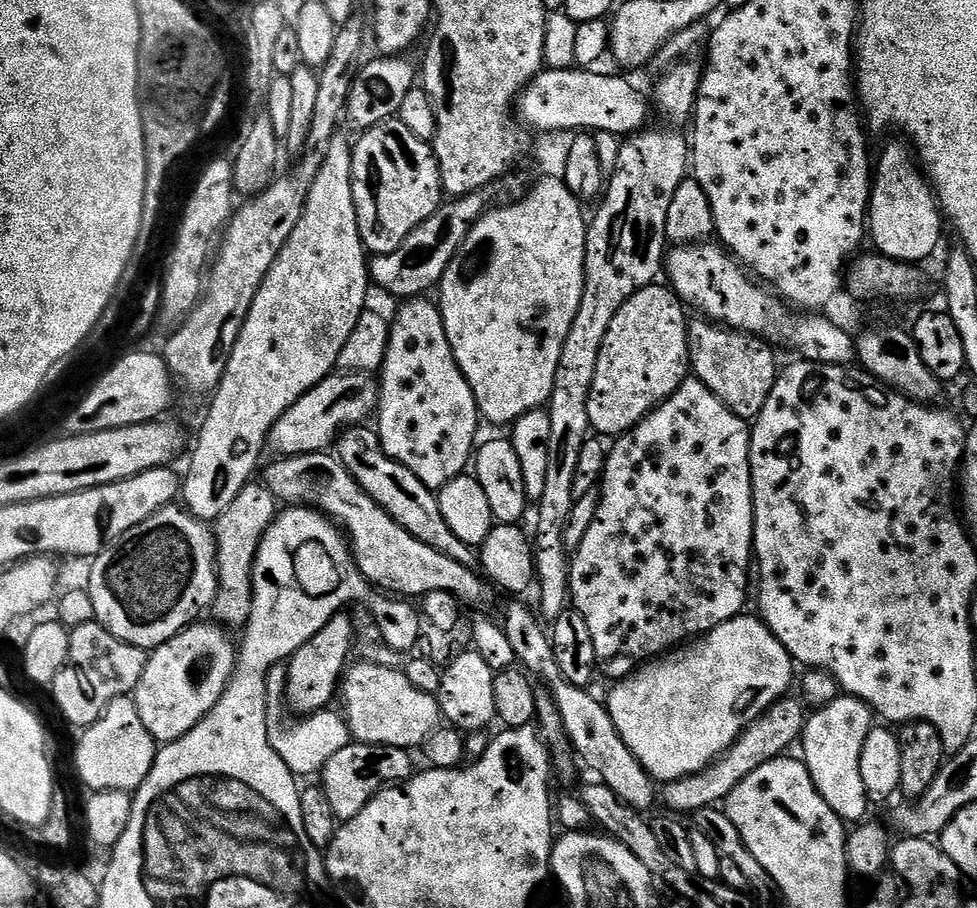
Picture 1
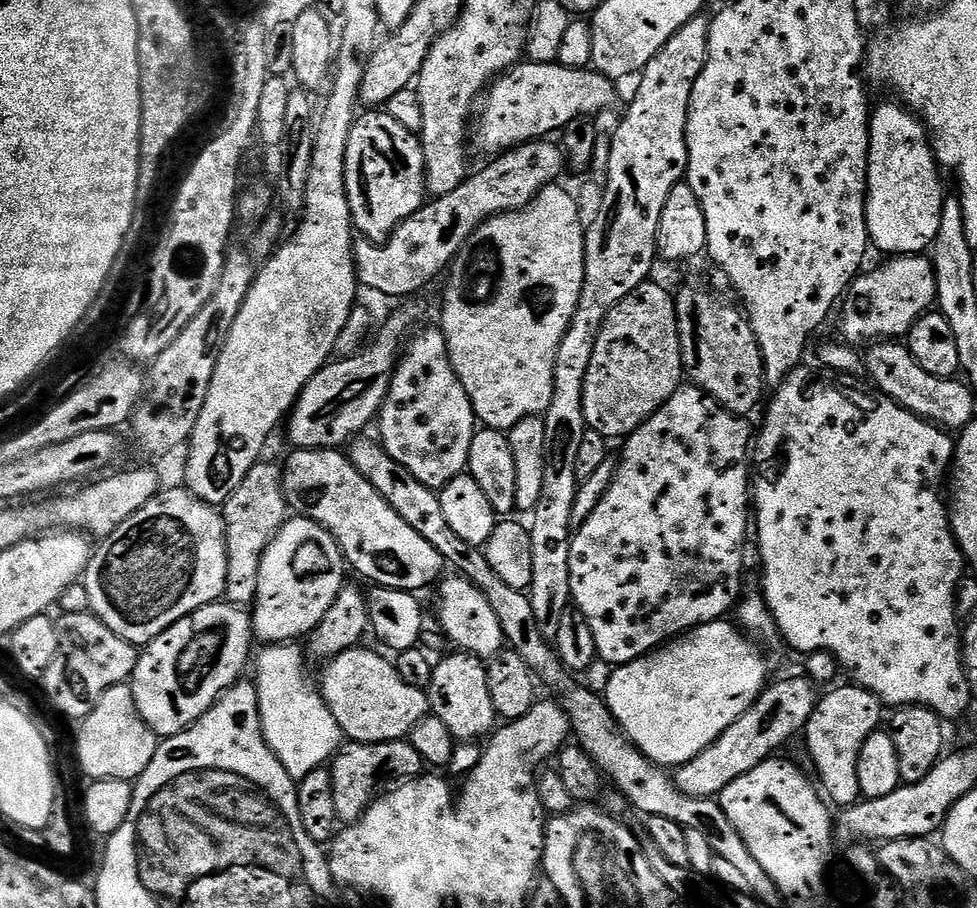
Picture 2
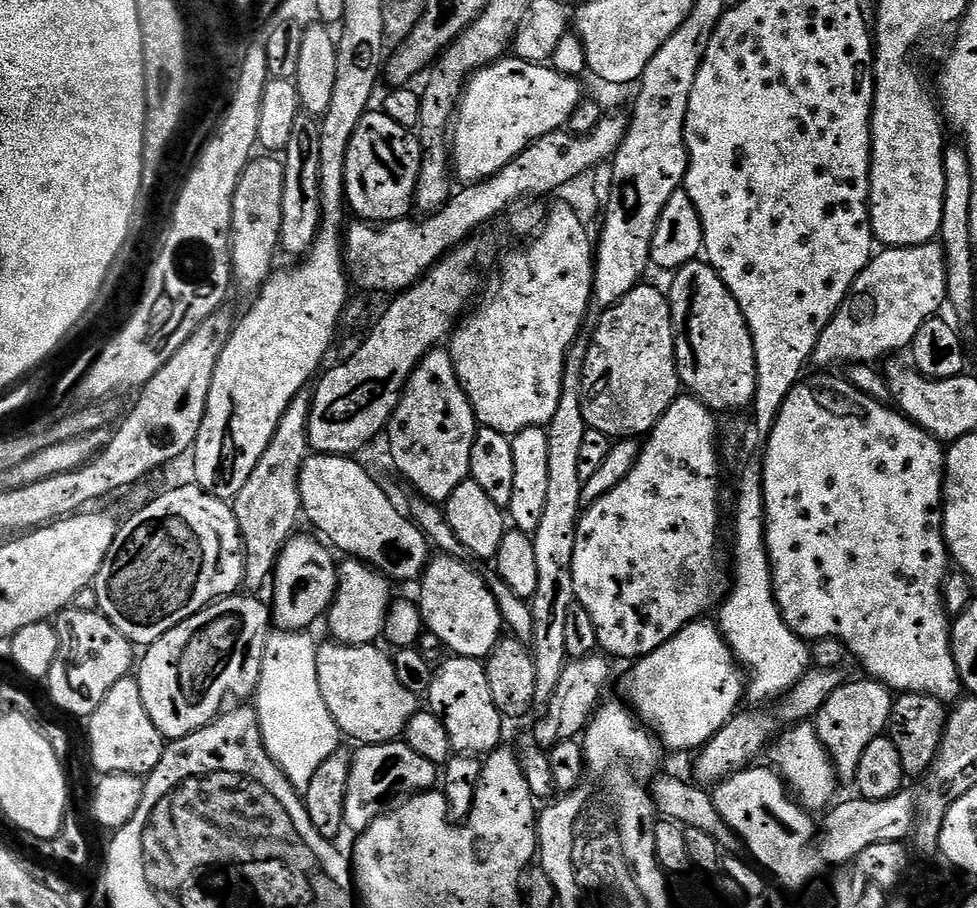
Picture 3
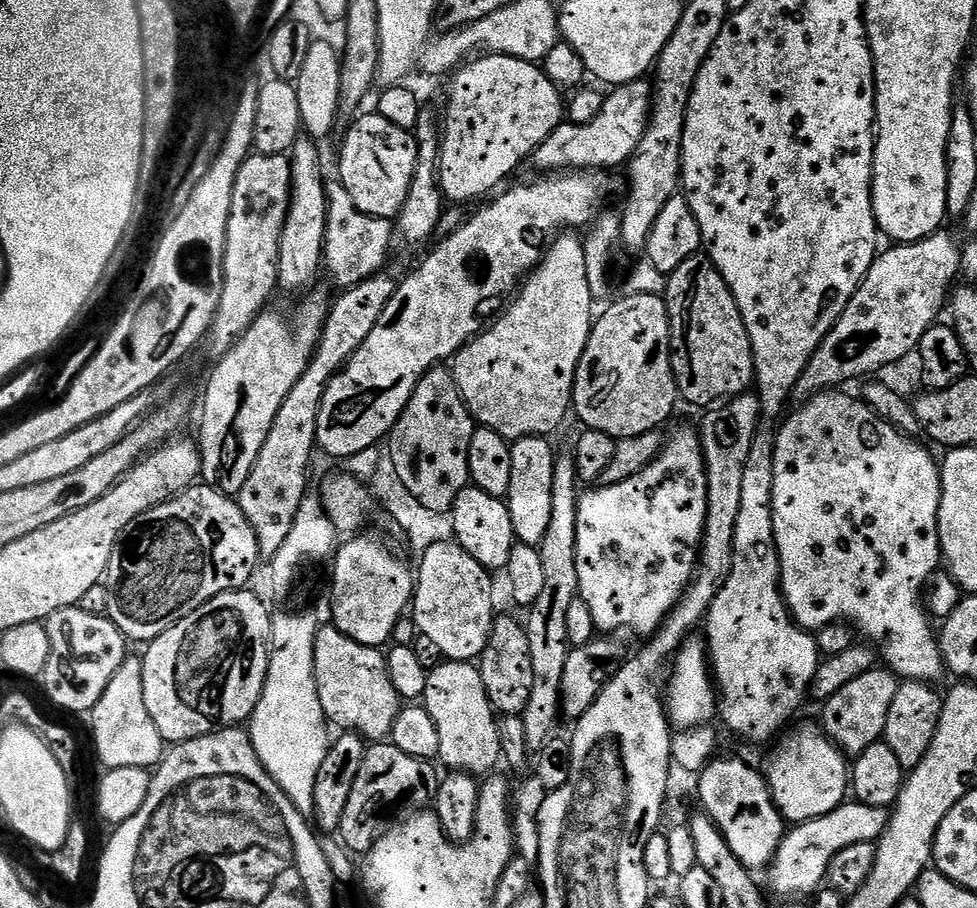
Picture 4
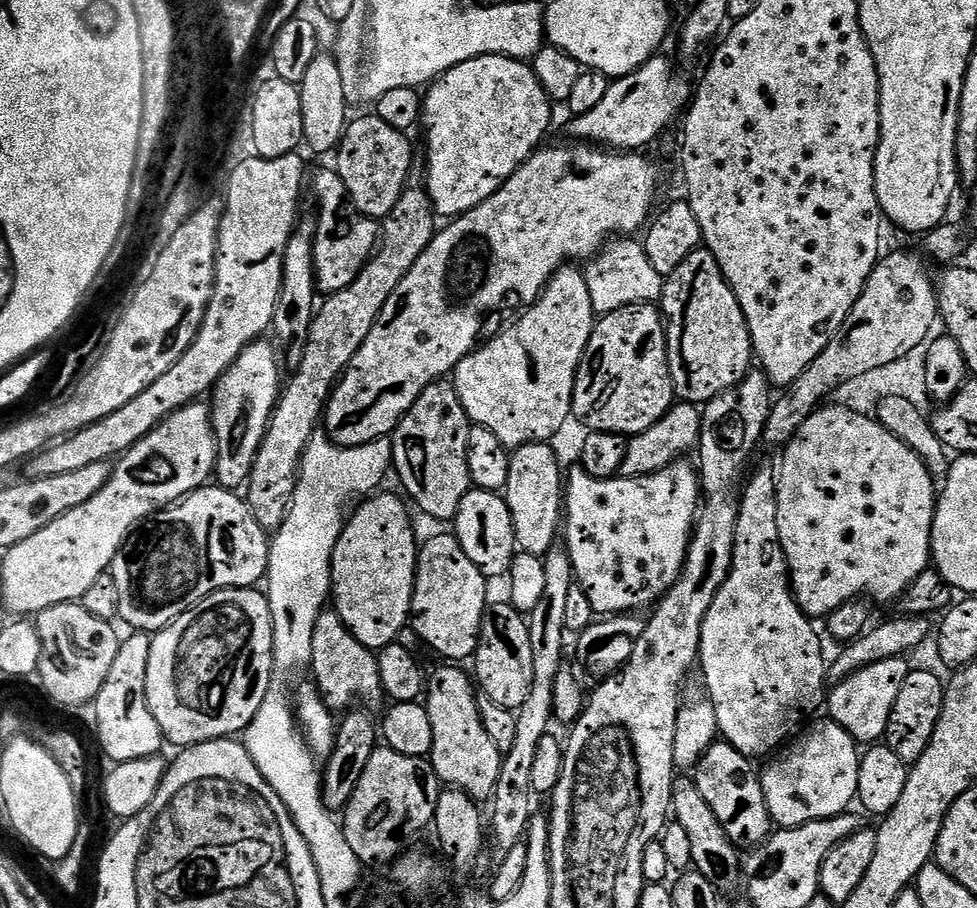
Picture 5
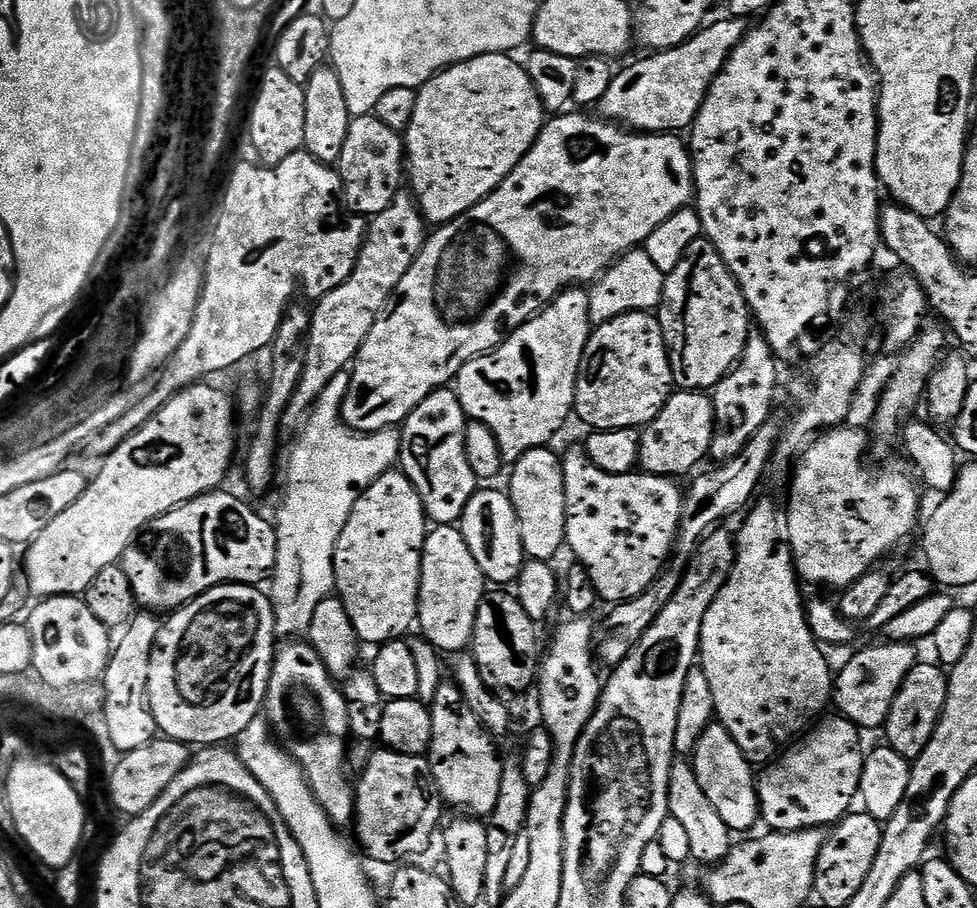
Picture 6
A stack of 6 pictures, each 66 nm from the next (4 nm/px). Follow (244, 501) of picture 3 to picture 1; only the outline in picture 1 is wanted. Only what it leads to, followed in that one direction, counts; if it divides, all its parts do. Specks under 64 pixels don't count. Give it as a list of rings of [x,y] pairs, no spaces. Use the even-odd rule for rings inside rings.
[[[249,482],[214,522],[218,587],[210,612],[217,616],[213,617],[221,625],[233,626],[232,624],[239,625],[247,621],[248,612],[252,609],[252,567],[256,561],[256,547],[260,544],[264,529],[277,515],[276,504],[278,505],[277,496],[265,484]]]

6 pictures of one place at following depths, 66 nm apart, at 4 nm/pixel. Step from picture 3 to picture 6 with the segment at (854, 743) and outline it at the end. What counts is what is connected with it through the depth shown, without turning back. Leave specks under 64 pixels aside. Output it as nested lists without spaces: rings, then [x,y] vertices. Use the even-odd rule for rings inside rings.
[[[883,642],[876,644],[873,648],[864,648],[857,656],[852,656],[844,664],[844,669],[837,671],[834,676],[834,708],[844,719],[849,720],[851,724],[856,725],[861,730],[867,728],[883,729],[888,722],[890,706],[910,670],[918,662],[916,656],[917,645],[912,642]]]

